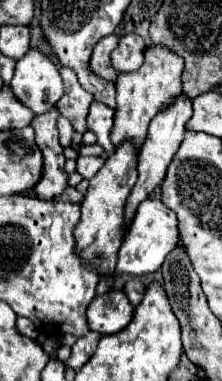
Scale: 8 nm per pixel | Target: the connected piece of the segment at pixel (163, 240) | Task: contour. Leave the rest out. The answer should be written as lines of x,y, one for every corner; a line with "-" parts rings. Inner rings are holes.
147,198
137,208
137,214
133,218
133,224
129,226
129,232
121,244
119,250
119,262
115,274
153,274
161,268
167,254
179,244
179,228
177,228
177,216
173,210
169,210
159,198

